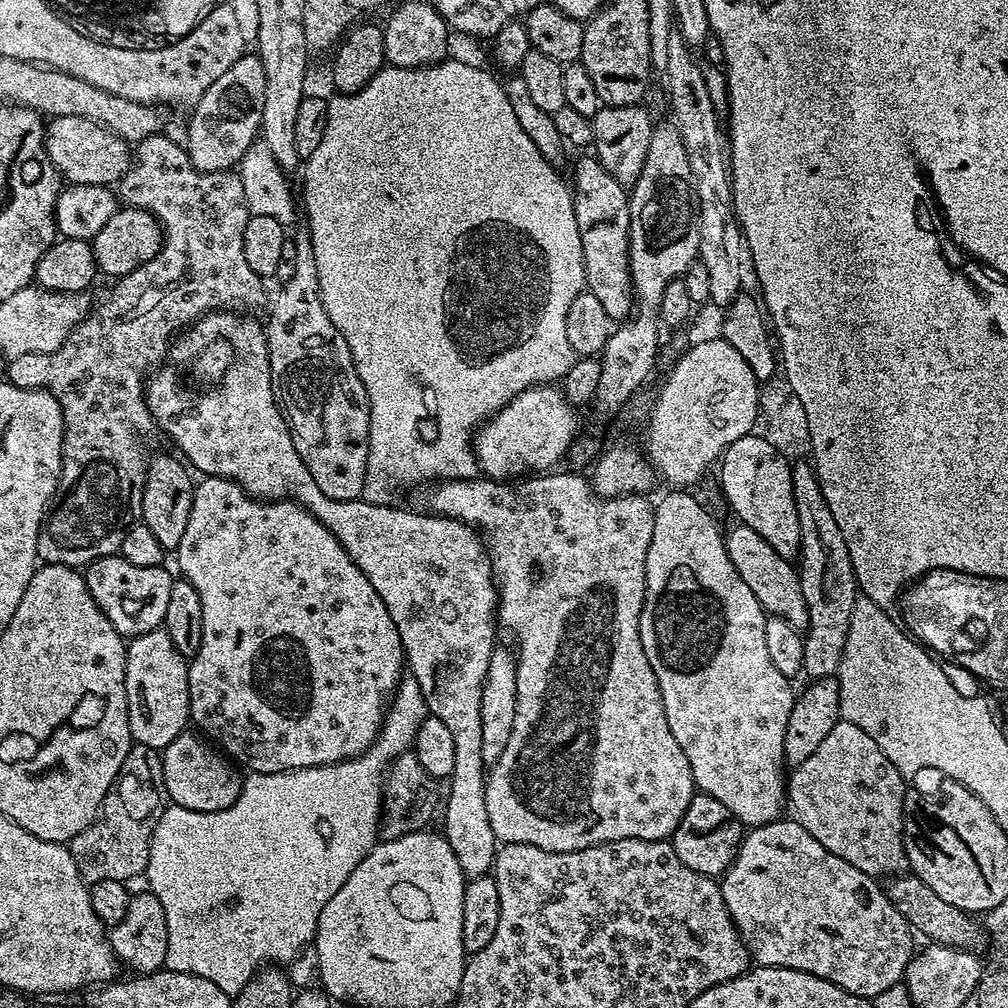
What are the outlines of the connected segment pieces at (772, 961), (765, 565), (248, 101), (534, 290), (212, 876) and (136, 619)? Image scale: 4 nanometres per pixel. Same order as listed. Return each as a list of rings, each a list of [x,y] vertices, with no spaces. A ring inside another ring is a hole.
[[[781,818],[769,824],[756,826],[749,832],[752,833],[749,836],[747,833],[741,839],[740,848],[736,851],[732,865],[729,866],[728,871],[719,881],[719,886],[722,890],[722,898],[726,902],[726,910],[734,922],[742,942],[748,947],[751,959],[757,965],[766,968],[789,968],[806,974],[814,974],[818,978],[829,980],[831,984],[836,984],[850,994],[865,998],[876,997],[882,994],[884,990],[889,990],[890,987],[903,981],[906,966],[914,955],[914,947],[912,948],[914,933],[902,918],[902,914],[898,914],[898,910],[894,910],[894,906],[888,900],[887,891],[881,885],[879,888],[876,885],[879,883],[873,877],[867,876],[862,870],[858,870],[854,866],[850,866],[850,862],[830,854],[830,850],[826,850],[826,846],[822,846],[822,842],[815,840],[801,824],[791,818]]]
[[[739,522],[733,523],[732,529],[724,532],[724,545],[730,554],[730,562],[734,562],[734,570],[742,574],[742,582],[750,586],[754,598],[764,607],[768,616],[782,618],[782,622],[803,633],[808,626],[806,598],[802,598],[802,582],[797,565],[791,560],[782,558],[762,534],[750,530],[750,526]]]
[[[241,54],[206,90],[191,109],[192,121],[188,124],[186,147],[188,156],[200,172],[227,172],[235,169],[246,150],[258,140],[262,102],[266,102],[266,70],[259,55]]]
[[[448,58],[448,59],[445,59],[445,60],[444,60],[444,61],[443,61],[443,62],[441,62],[441,63],[439,63],[439,64],[429,64],[429,65],[428,65],[428,67],[426,67],[426,68],[393,68],[393,67],[391,67],[391,66],[385,66],[385,67],[383,67],[383,68],[381,68],[381,69],[380,69],[380,72],[379,72],[379,73],[378,73],[378,74],[374,74],[374,78],[370,78],[370,82],[366,82],[366,86],[365,86],[365,87],[364,87],[364,88],[363,88],[363,89],[362,89],[362,90],[358,90],[358,91],[357,91],[357,92],[349,92],[349,93],[347,93],[347,94],[336,94],[336,95],[333,95],[333,97],[334,97],[334,98],[333,98],[333,97],[331,97],[331,99],[329,99],[329,100],[328,100],[328,121],[327,121],[327,122],[326,122],[326,134],[322,134],[322,142],[318,142],[318,150],[314,150],[314,154],[310,154],[310,155],[309,155],[309,156],[307,156],[307,158],[306,158],[306,163],[305,163],[305,164],[304,164],[304,165],[303,165],[303,168],[302,168],[302,173],[303,173],[303,172],[304,172],[304,208],[305,208],[305,210],[306,210],[306,211],[308,211],[308,225],[306,225],[306,231],[307,231],[307,233],[308,233],[308,235],[309,235],[309,236],[311,236],[311,237],[312,237],[312,245],[313,245],[313,246],[314,246],[314,262],[315,262],[315,263],[316,263],[316,265],[317,265],[317,266],[318,266],[318,286],[319,286],[319,287],[320,287],[320,297],[321,297],[321,298],[322,298],[322,306],[323,306],[323,307],[324,307],[324,309],[325,309],[325,310],[326,310],[326,314],[330,314],[330,322],[334,322],[334,326],[335,326],[335,327],[336,327],[336,328],[337,328],[337,330],[338,330],[338,331],[339,331],[339,332],[340,332],[340,333],[341,333],[341,334],[342,334],[342,338],[346,338],[346,346],[350,346],[350,354],[351,354],[351,355],[352,355],[352,361],[353,361],[353,362],[354,362],[354,366],[355,366],[355,367],[356,367],[356,373],[357,373],[357,374],[358,374],[358,378],[359,378],[359,379],[360,379],[360,381],[361,381],[361,382],[362,382],[362,386],[366,386],[366,394],[367,394],[367,395],[368,395],[368,413],[369,413],[369,414],[370,414],[370,430],[369,430],[369,431],[368,431],[368,470],[367,470],[367,472],[365,472],[365,473],[364,473],[364,490],[363,490],[363,495],[364,495],[364,496],[365,496],[365,497],[367,497],[367,499],[369,499],[369,500],[371,500],[371,501],[373,501],[373,502],[380,502],[380,501],[383,501],[383,500],[384,500],[384,499],[385,499],[385,497],[384,497],[384,495],[386,495],[386,494],[387,494],[387,492],[388,492],[388,491],[390,491],[390,490],[391,490],[391,488],[396,488],[396,487],[398,487],[398,486],[399,486],[399,484],[420,484],[420,483],[422,483],[422,482],[423,482],[423,480],[428,480],[428,481],[427,481],[427,482],[443,482],[443,481],[445,481],[445,480],[470,480],[470,479],[473,479],[473,477],[475,477],[475,476],[476,476],[476,475],[477,475],[477,472],[478,472],[478,465],[477,465],[477,462],[476,462],[476,454],[475,454],[475,451],[474,451],[474,433],[475,433],[475,432],[476,432],[476,431],[477,431],[477,429],[479,429],[479,428],[480,428],[480,427],[481,427],[481,425],[483,425],[483,424],[484,424],[484,423],[485,423],[485,422],[487,422],[487,421],[489,421],[489,420],[491,420],[491,419],[492,419],[492,417],[493,417],[493,416],[495,416],[495,415],[496,415],[496,413],[498,413],[498,412],[501,412],[501,410],[502,410],[502,409],[503,409],[503,408],[504,408],[504,407],[505,407],[505,406],[506,406],[506,405],[507,405],[507,404],[509,404],[509,403],[510,403],[510,402],[511,402],[511,400],[513,400],[513,398],[515,398],[515,397],[516,397],[516,396],[517,396],[517,395],[518,395],[518,394],[522,394],[522,393],[523,393],[523,392],[525,392],[525,391],[526,391],[526,389],[527,389],[527,388],[535,388],[535,387],[537,387],[537,386],[544,386],[544,385],[547,385],[547,384],[548,384],[548,383],[549,383],[549,382],[560,382],[560,381],[563,381],[563,378],[564,378],[564,376],[565,376],[565,375],[566,375],[566,373],[568,373],[568,371],[569,371],[569,370],[570,370],[570,366],[571,366],[571,365],[572,365],[572,363],[574,363],[574,361],[576,361],[576,359],[577,359],[577,358],[578,358],[578,357],[577,357],[577,355],[576,355],[576,352],[575,352],[575,350],[573,350],[573,348],[572,348],[572,347],[571,347],[571,346],[570,346],[570,338],[566,338],[566,314],[570,314],[570,302],[574,302],[574,298],[578,298],[578,294],[579,294],[579,293],[580,293],[580,292],[582,292],[582,291],[585,291],[585,288],[586,288],[586,285],[585,285],[585,283],[584,283],[584,259],[583,259],[583,258],[582,258],[582,238],[581,238],[581,237],[580,237],[580,231],[579,231],[579,230],[578,230],[578,222],[577,222],[577,221],[576,221],[576,211],[575,211],[575,210],[574,210],[574,206],[573,206],[573,205],[572,205],[572,190],[571,190],[571,187],[570,187],[570,184],[569,184],[569,181],[568,181],[568,180],[567,180],[567,179],[565,179],[565,177],[564,177],[564,180],[563,180],[563,178],[562,178],[562,177],[560,177],[560,176],[559,176],[559,174],[558,174],[558,173],[556,173],[556,171],[557,171],[557,169],[556,169],[556,168],[555,168],[555,167],[554,167],[554,165],[553,165],[553,164],[551,164],[551,162],[550,162],[550,161],[548,161],[548,160],[547,160],[547,159],[546,159],[546,158],[542,158],[542,154],[538,154],[538,146],[534,146],[534,142],[530,142],[530,134],[526,134],[526,130],[522,130],[522,126],[521,126],[521,124],[520,124],[520,123],[518,123],[518,118],[517,118],[517,116],[515,116],[515,115],[514,115],[514,110],[510,110],[510,109],[509,109],[509,108],[508,108],[508,99],[507,99],[507,98],[506,98],[506,96],[505,96],[505,94],[504,94],[504,92],[503,92],[503,91],[502,91],[502,88],[501,88],[501,85],[500,85],[500,84],[499,84],[499,83],[497,83],[497,84],[492,84],[492,80],[491,80],[491,78],[490,78],[490,77],[488,77],[488,76],[484,76],[484,72],[483,72],[483,70],[482,70],[482,69],[480,69],[480,68],[475,68],[475,66],[474,66],[474,65],[472,65],[472,64],[470,64],[470,65],[468,65],[468,64],[467,64],[467,62],[466,62],[466,61],[464,61],[464,60],[452,60],[452,59],[453,59],[453,58]]]
[[[410,674],[403,675],[387,705],[379,736],[359,756],[353,756],[350,760],[340,760],[337,764],[324,764],[320,768],[296,768],[293,770],[296,776],[276,772],[274,778],[284,780],[284,788],[276,788],[276,792],[268,792],[268,772],[264,772],[264,780],[260,780],[260,772],[253,772],[256,780],[245,775],[242,780],[240,797],[228,807],[228,816],[213,816],[211,812],[203,812],[201,816],[192,816],[194,810],[175,806],[165,807],[159,813],[156,828],[152,831],[146,881],[148,880],[147,887],[156,895],[158,902],[162,902],[162,910],[166,910],[168,949],[164,962],[167,971],[194,974],[198,978],[210,978],[210,982],[214,982],[214,986],[218,986],[218,990],[222,990],[230,998],[235,998],[246,986],[246,982],[250,982],[250,978],[265,965],[288,966],[304,948],[309,947],[316,939],[316,923],[322,914],[322,906],[326,906],[326,902],[330,902],[330,898],[334,898],[334,894],[338,894],[338,890],[342,890],[342,882],[346,882],[346,878],[350,878],[354,866],[358,866],[358,862],[362,862],[362,858],[366,858],[366,854],[370,854],[370,850],[376,847],[378,843],[376,827],[381,827],[382,824],[382,785],[386,779],[386,773],[397,756],[401,756],[413,747],[418,726],[422,726],[422,722],[429,714],[417,679]],[[324,812],[352,812],[352,836],[348,836],[348,828],[328,828],[328,820],[332,820],[332,824],[336,824],[336,820],[340,820],[340,824],[348,824],[348,820],[344,820],[344,816],[324,816]],[[180,820],[188,820],[188,828],[180,828]],[[184,832],[188,832],[188,852],[192,852],[192,868],[200,868],[200,876],[180,876],[180,836],[184,836]]]
[[[113,554],[93,560],[87,565],[84,577],[92,600],[123,639],[131,640],[144,633],[157,631],[164,623],[166,609],[173,589],[173,573],[165,565],[135,566],[124,556]]]

